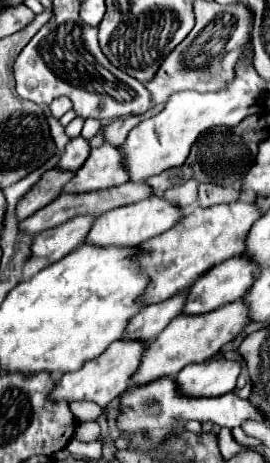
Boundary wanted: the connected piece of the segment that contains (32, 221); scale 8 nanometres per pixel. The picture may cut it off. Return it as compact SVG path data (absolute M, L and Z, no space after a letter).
M123 183L119 187L111 187L111 189L103 189L99 193L83 193L83 195L59 195L55 201L51 201L51 205L45 205L43 209L39 209L35 215L27 217L25 221L19 223L19 229L23 229L23 233L31 233L37 235L45 229L57 227L61 223L67 223L71 217L75 215L101 215L105 211L123 207L123 205L131 205L137 201L143 201L147 197L153 195L153 189L147 183Z

